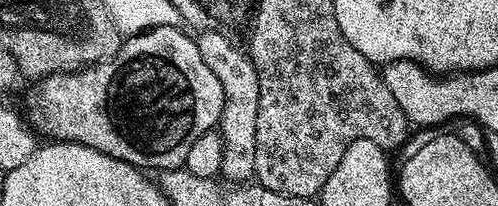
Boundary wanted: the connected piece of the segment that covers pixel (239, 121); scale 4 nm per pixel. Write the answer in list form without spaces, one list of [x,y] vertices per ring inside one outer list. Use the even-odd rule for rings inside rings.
[[[204,30],[197,35],[200,56],[212,68],[212,76],[224,88],[224,108],[216,130],[222,137],[223,162],[221,177],[230,184],[246,184],[254,178],[256,160],[256,112],[260,112],[260,80],[252,60],[236,42],[215,30]]]

